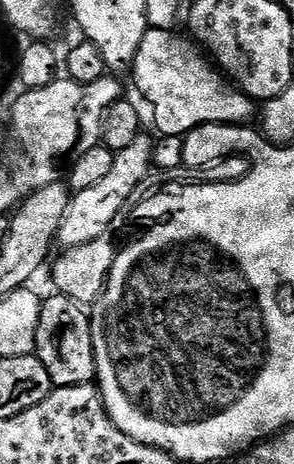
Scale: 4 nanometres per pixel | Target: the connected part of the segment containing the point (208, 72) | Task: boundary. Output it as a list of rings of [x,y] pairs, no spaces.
[[[149,27],[130,68],[141,95],[152,104],[157,134],[184,137],[200,124],[243,125],[251,122],[253,98],[241,93],[187,36],[184,37],[179,37],[172,29]]]

